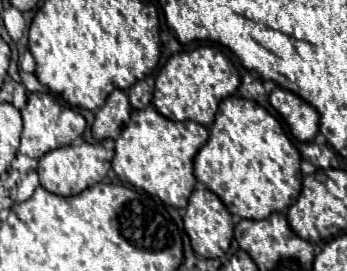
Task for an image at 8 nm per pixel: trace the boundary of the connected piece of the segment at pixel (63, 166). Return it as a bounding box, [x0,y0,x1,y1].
[38,143,114,197]

